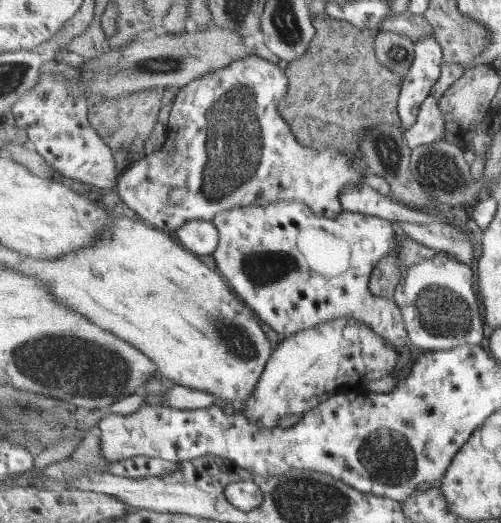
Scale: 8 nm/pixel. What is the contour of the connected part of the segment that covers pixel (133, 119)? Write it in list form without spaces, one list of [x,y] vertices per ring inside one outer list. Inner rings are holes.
[[[150,88],[133,96],[120,97],[111,103],[97,101],[96,104],[90,105],[91,125],[97,129],[107,145],[112,147],[119,179],[135,163],[141,162],[146,156],[145,141],[149,139],[151,130],[155,127],[155,122],[159,117],[159,109],[162,106],[160,99],[162,99],[162,89]]]

